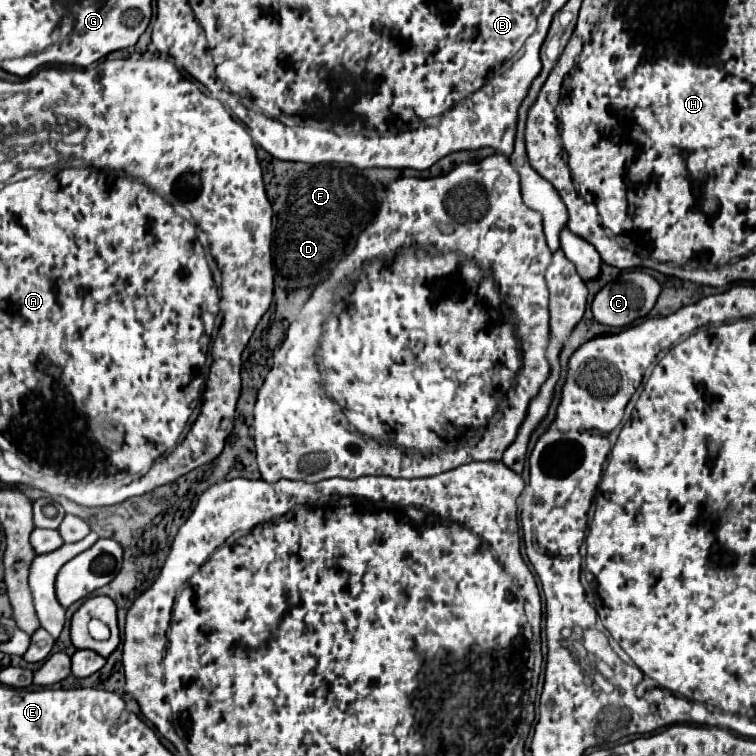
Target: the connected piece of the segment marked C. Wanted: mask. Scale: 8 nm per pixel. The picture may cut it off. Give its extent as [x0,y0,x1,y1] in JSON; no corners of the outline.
[591,271,661,327]

